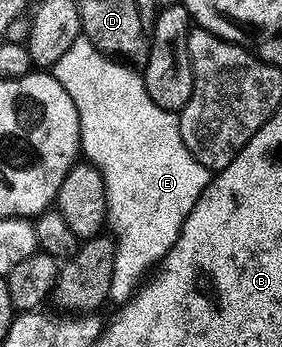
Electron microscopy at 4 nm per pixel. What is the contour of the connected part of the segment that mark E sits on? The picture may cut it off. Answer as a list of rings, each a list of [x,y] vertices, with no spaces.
[[[83,37],[75,41],[72,49],[56,61],[52,74],[60,85],[64,85],[64,93],[72,97],[72,105],[76,105],[82,142],[80,151],[85,162],[93,165],[104,177],[106,213],[112,220],[112,227],[114,223],[113,234],[116,236],[116,265],[112,269],[109,302],[114,305],[128,303],[143,286],[142,278],[150,270],[153,272],[166,258],[172,245],[176,245],[184,221],[188,213],[192,213],[192,205],[196,205],[200,193],[204,193],[210,184],[212,172],[209,167],[200,165],[184,145],[178,115],[160,109],[160,105],[148,97],[145,78],[133,66],[95,49],[89,39]]]

